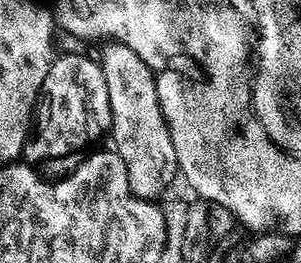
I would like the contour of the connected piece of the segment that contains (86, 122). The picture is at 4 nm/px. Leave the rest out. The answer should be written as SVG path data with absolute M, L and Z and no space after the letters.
M66 55L62 59L60 59L60 57L53 58L52 64L50 65L50 69L46 73L46 81L42 81L42 89L40 90L40 98L37 99L36 101L36 110L34 112L34 122L28 132L28 139L26 142L24 142L24 154L22 156L23 162L29 165L37 165L36 163L44 163L44 162L45 162L44 164L47 164L49 161L54 160L54 159L67 159L69 157L75 156L74 154L75 151L80 151L83 149L83 147L88 147L88 146L89 146L88 148L91 148L93 145L96 145L96 144L91 145L91 143L98 142L99 139L103 137L103 135L105 138L105 136L109 134L111 126L112 126L112 114L110 113L110 93L106 93L106 77L102 73L102 69L100 68L99 62L97 62L95 58L83 59L83 57L80 55Z

